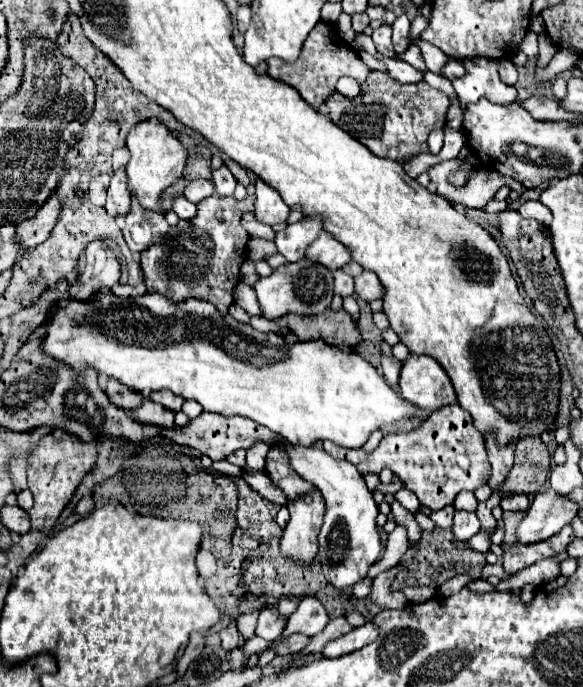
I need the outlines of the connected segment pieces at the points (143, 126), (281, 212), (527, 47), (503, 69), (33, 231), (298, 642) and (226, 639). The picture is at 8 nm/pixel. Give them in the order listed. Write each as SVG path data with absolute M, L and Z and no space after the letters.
M144 120L144 122L136 124L126 138L126 146L132 152L132 158L126 166L128 186L132 192L136 192L142 208L158 212L160 210L160 194L170 184L180 180L182 170L186 166L188 152L180 144L180 140L160 120Z
M256 178L256 218L264 224L280 224L286 222L290 208L286 206L286 202L280 198L280 194L270 188L266 182L262 182L260 178Z
M530 30L526 32L520 50L522 50L528 58L536 58L536 56L538 56L538 42L536 42L536 34L534 34L534 32L530 32Z
M502 60L502 62L500 62L500 80L502 80L504 84L510 84L510 86L516 84L516 80L518 80L518 70L516 70L516 66L514 66L510 60Z
M50 196L46 200L46 204L36 212L36 216L18 224L16 234L20 238L20 244L24 248L34 248L34 246L42 244L50 236L56 220L58 220L58 214L60 214L60 200L58 200L58 196Z
M292 634L288 638L282 638L278 644L274 644L274 652L276 652L276 656L286 656L286 654L300 652L306 644L308 644L308 636Z
M232 620L224 630L220 630L220 638L222 638L222 648L224 650L234 650L238 646L240 634L236 630L236 622Z

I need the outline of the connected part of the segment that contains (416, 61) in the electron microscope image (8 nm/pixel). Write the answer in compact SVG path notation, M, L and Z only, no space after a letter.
M410 44L410 48L400 56L404 62L408 62L408 64L412 64L416 70L420 70L420 72L426 72L428 68L426 68L426 64L424 64L424 60L422 60L422 54L420 54L420 48L416 46L416 44Z

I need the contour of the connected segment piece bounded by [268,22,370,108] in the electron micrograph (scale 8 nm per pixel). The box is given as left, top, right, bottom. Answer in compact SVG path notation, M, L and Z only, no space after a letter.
M320 22L312 28L312 32L308 34L308 38L304 42L302 54L296 62L290 64L280 58L268 60L268 76L282 80L282 82L290 84L292 88L296 88L300 92L300 96L312 108L320 108L334 94L336 82L340 76L354 76L354 80L358 80L358 84L364 84L368 74L370 74L370 68L360 60L358 52L354 52L354 48L348 42L344 42L328 22Z

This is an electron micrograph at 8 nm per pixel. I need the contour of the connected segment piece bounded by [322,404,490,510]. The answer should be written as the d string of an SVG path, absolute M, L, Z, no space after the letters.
M458 404L444 406L440 410L434 410L418 428L412 432L398 432L398 434L386 434L378 448L374 452L366 452L364 448L340 448L338 444L332 444L330 440L322 442L324 450L330 456L336 456L340 460L348 460L358 468L360 474L380 474L380 470L390 468L396 476L398 472L420 472L420 474L400 474L398 478L402 484L416 494L420 504L426 504L430 510L442 510L444 506L454 504L452 494L442 488L444 484L450 484L450 488L456 488L456 494L460 490L476 490L484 484L488 484L490 478L490 462L486 456L484 436L474 428L472 416L458 408Z

